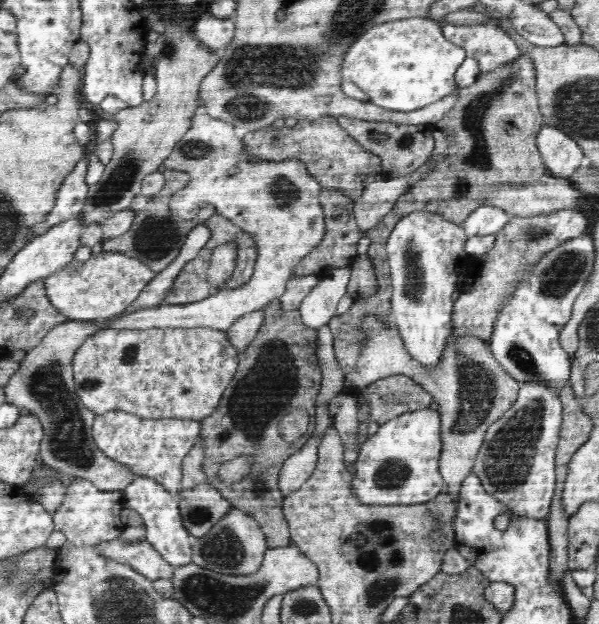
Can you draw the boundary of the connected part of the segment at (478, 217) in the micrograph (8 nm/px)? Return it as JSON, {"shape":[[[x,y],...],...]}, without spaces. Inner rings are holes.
{"shape":[[[485,205],[472,210],[461,226],[468,236],[495,235],[510,219],[504,209]]]}

